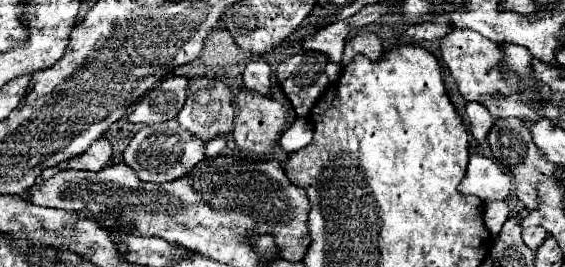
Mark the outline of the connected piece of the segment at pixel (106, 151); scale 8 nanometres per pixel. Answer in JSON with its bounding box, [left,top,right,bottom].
[65,138,113,170]

